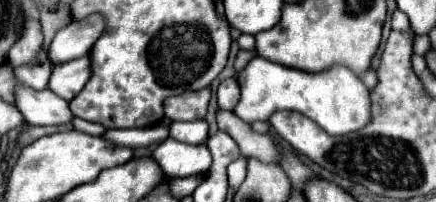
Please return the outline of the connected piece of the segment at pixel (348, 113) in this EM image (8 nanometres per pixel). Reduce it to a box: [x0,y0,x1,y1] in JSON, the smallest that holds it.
[234,57,370,137]

